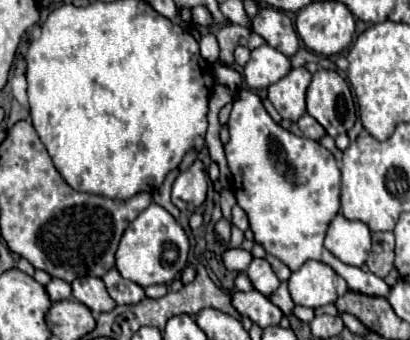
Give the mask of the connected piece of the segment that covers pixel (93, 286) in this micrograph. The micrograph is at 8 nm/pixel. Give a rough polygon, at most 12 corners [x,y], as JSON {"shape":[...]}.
{"shape":[[101,278],[71,282],[73,298],[91,312],[109,312],[115,300]]}

